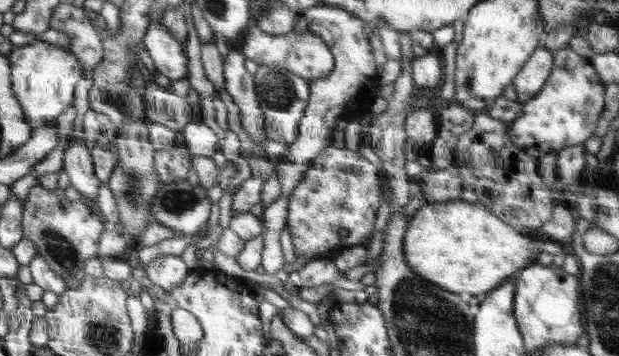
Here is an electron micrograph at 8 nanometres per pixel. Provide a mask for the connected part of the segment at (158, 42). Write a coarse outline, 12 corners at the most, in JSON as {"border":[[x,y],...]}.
{"border":[[151,22],[144,45],[156,71],[186,78],[188,57],[161,22]]}

